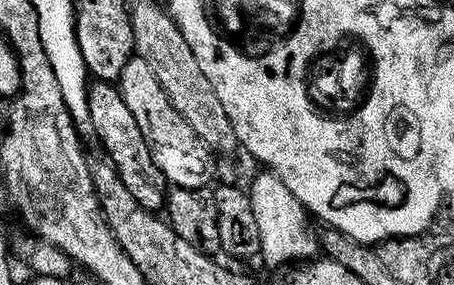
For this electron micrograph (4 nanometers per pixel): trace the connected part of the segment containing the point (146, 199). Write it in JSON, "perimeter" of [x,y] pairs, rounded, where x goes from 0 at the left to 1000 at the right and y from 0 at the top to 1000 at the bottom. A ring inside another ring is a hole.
{"perimeter":[[[203,291],[196,312],[196,432],[231,523],[225,526],[229,551],[262,604],[289,688],[306,702],[317,737],[344,740],[357,719],[368,642],[359,604],[350,604],[350,575],[333,561],[333,519],[324,519],[324,491],[315,463],[306,463],[306,435],[297,435],[297,407],[289,396],[289,379],[280,379],[280,351],[271,351],[264,312],[251,291]]]}

